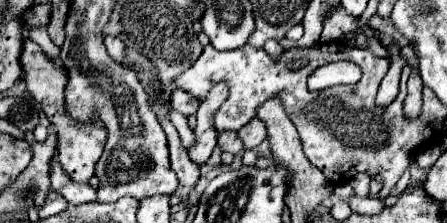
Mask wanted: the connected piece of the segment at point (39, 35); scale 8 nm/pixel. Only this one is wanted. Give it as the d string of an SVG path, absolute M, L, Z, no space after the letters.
M33 28L33 42L37 42L37 44L39 44L47 54L49 54L49 58L59 60L59 48L51 42L51 38L47 36L47 32L45 32L45 30Z

